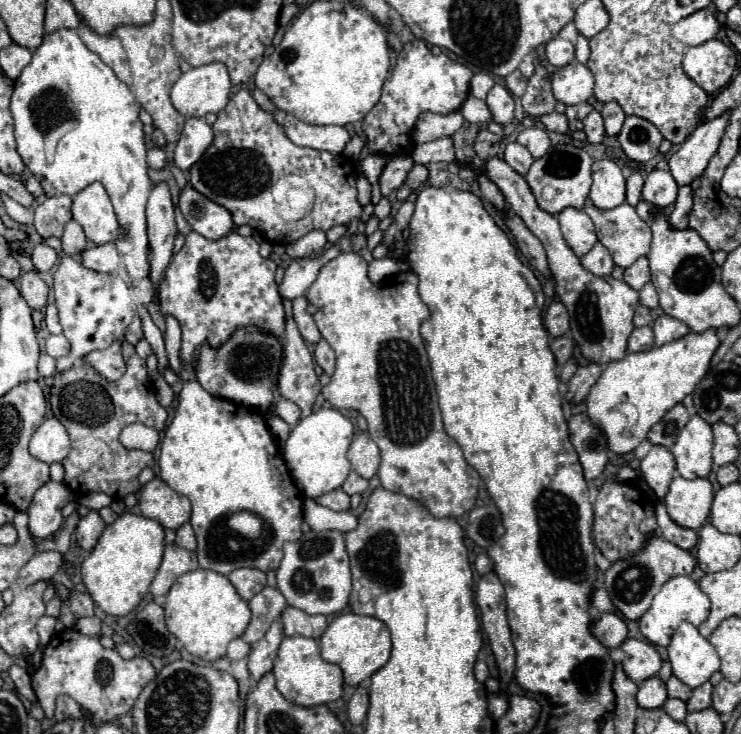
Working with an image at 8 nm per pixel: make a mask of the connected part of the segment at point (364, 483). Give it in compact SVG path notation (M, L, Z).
M354 470L348 474L348 478L346 478L346 482L342 484L342 490L346 492L346 494L362 494L364 490L368 488L368 480L366 478L362 478L362 476L358 476Z

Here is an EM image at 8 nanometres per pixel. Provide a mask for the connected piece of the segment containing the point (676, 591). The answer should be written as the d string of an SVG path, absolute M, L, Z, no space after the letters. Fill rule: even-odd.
M674 576L670 578L660 592L654 596L650 610L640 618L640 632L656 646L668 646L674 630L680 626L680 622L688 620L694 626L700 626L710 612L710 600L708 596L698 588L698 584L690 576Z

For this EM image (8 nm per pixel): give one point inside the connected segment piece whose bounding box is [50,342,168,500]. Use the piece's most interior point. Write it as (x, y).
(93, 410)

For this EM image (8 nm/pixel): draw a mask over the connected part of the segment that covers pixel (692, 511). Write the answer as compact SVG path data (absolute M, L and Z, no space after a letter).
M674 478L670 482L670 490L664 498L670 518L690 530L698 530L704 526L710 506L712 506L714 490L706 478Z

